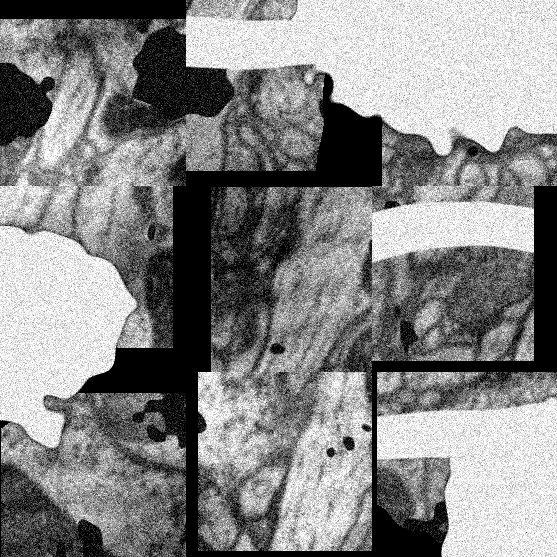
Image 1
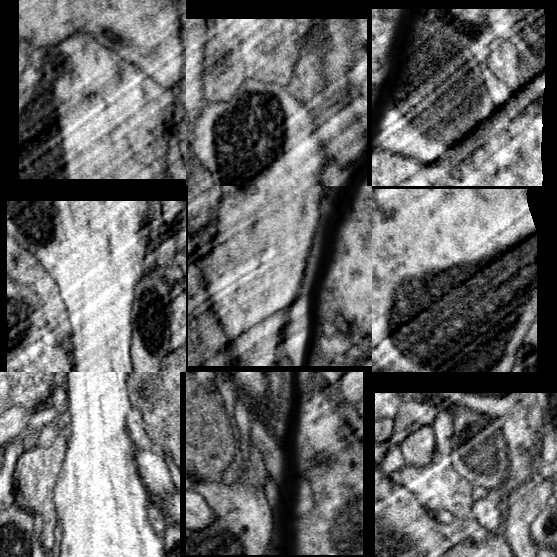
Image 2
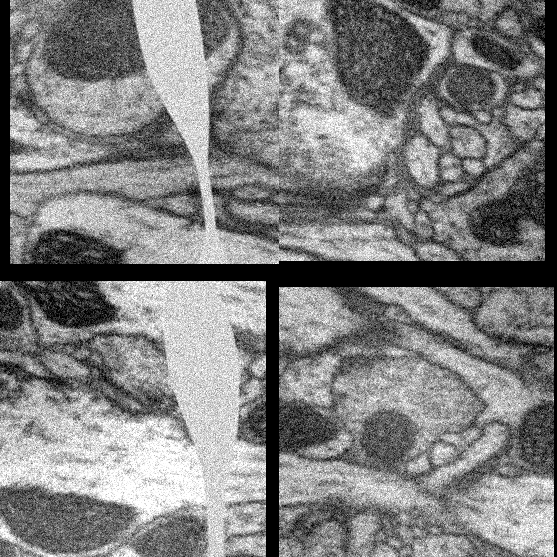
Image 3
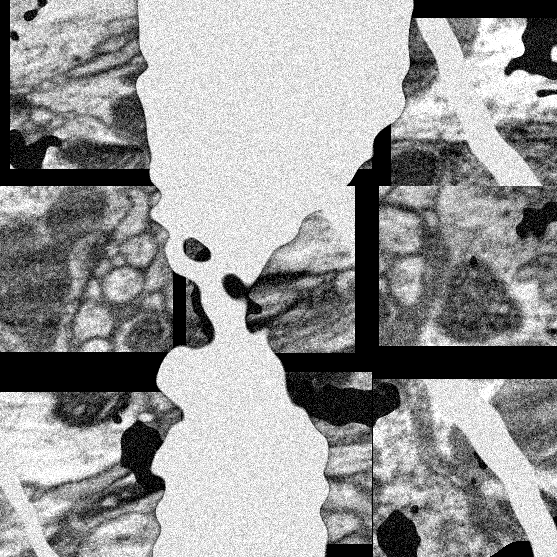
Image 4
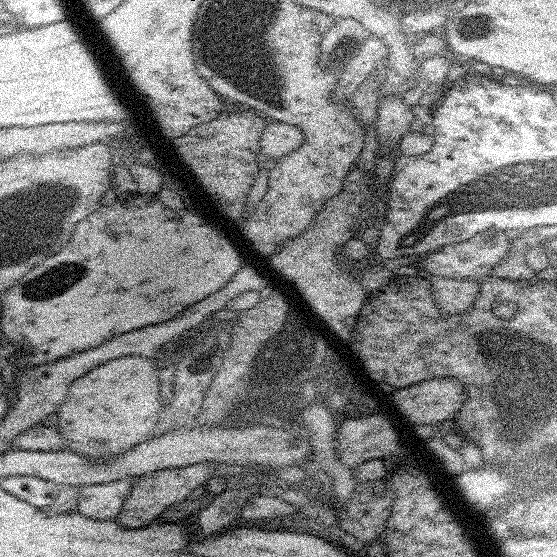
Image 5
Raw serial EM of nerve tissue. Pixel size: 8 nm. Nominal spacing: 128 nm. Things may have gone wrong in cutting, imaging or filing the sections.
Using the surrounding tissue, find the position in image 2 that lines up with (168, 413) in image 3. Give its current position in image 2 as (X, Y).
(155, 256)

